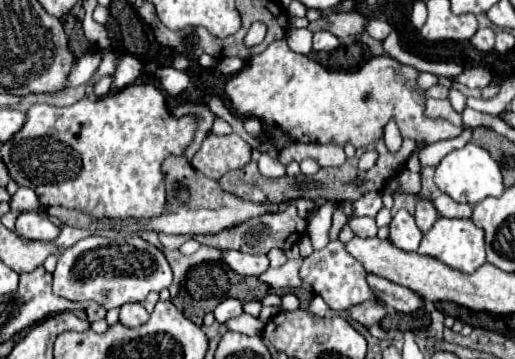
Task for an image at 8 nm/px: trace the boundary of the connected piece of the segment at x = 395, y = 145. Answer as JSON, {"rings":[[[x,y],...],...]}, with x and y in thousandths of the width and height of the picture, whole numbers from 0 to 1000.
{"rings":[[[755,340],[748,357],[748,401],[759,423],[771,423],[779,412],[779,373],[775,373],[767,340]]]}

